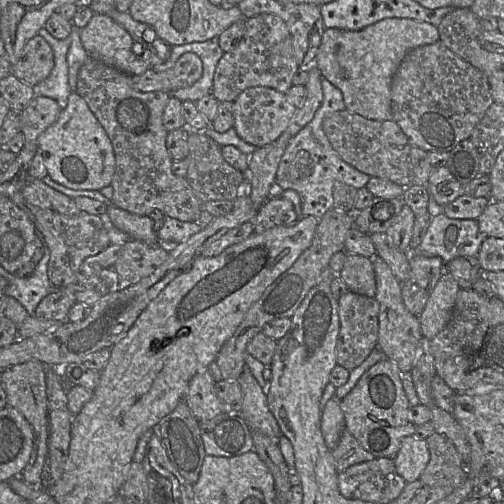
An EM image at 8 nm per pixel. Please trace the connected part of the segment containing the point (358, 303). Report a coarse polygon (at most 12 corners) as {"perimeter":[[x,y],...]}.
{"perimeter":[[338,298],[337,364],[359,367],[377,348],[379,303]]}

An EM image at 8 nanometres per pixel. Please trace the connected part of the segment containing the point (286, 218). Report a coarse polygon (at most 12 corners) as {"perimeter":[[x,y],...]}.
{"perimeter":[[268,198],[251,223],[254,234],[295,225],[301,217],[290,201]]}

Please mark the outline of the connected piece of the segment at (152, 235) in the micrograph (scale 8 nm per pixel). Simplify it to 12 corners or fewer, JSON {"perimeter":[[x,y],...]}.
{"perimeter":[[108,206],[113,224],[131,239],[160,244],[149,216]]}

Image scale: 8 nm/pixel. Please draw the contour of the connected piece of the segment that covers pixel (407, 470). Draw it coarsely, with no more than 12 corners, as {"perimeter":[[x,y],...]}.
{"perimeter":[[405,437],[393,459],[407,483],[430,460],[425,439]]}

